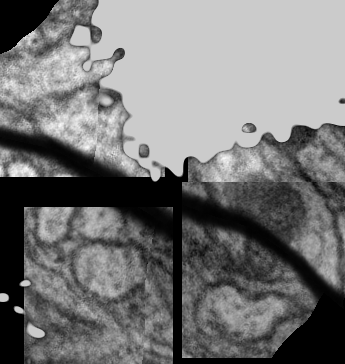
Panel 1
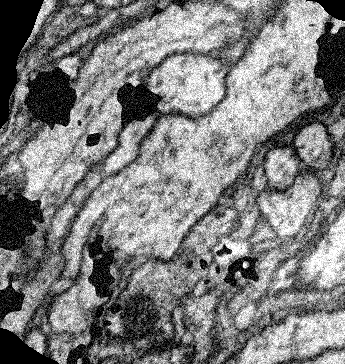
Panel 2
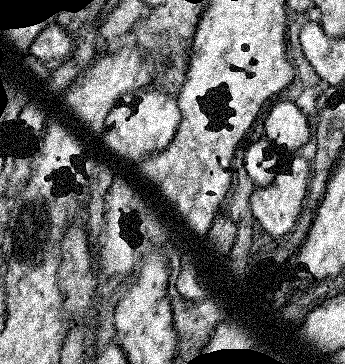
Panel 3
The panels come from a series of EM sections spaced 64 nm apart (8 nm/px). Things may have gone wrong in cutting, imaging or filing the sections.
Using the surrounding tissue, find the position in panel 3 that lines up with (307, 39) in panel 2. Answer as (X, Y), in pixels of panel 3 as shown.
(241, 29)

